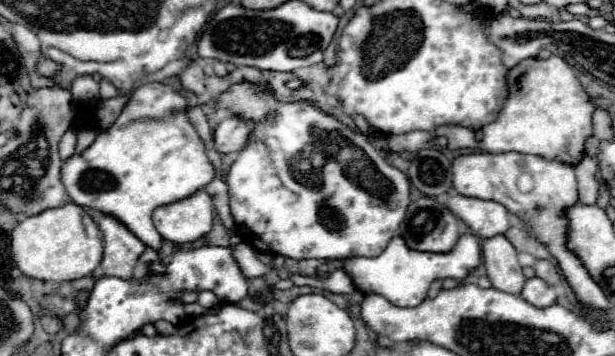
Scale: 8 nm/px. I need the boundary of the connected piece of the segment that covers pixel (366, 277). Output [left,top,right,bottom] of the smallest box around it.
[344,234,482,306]

